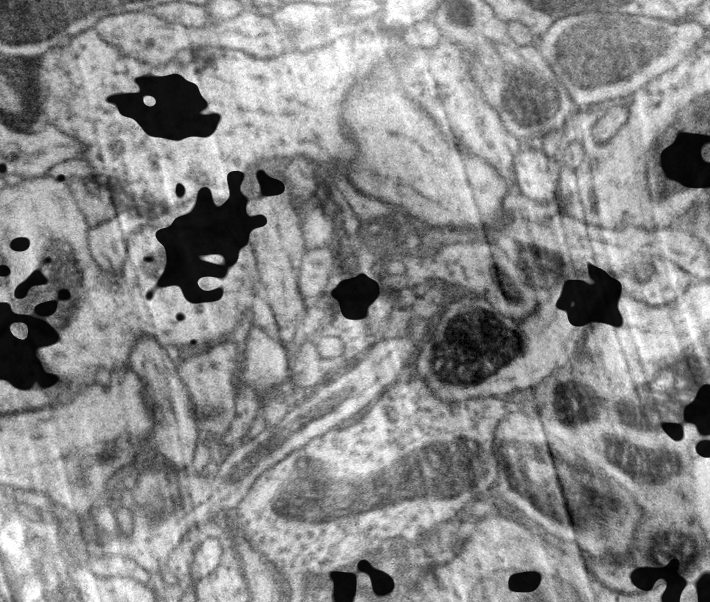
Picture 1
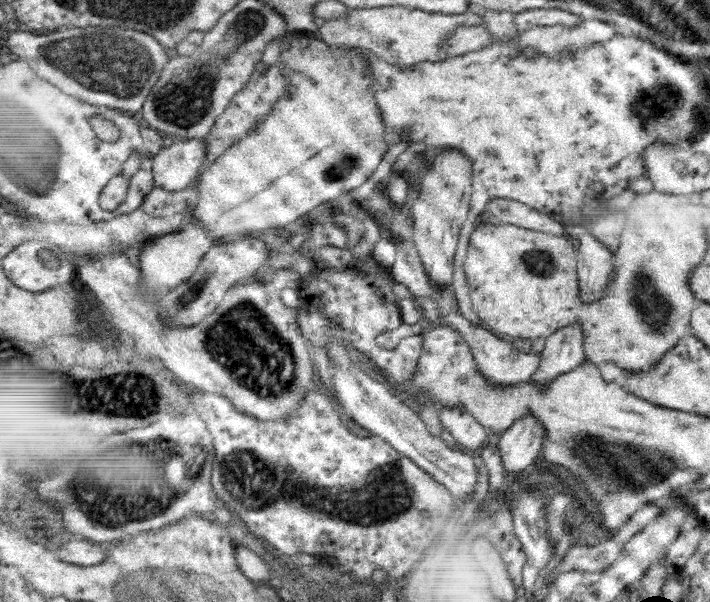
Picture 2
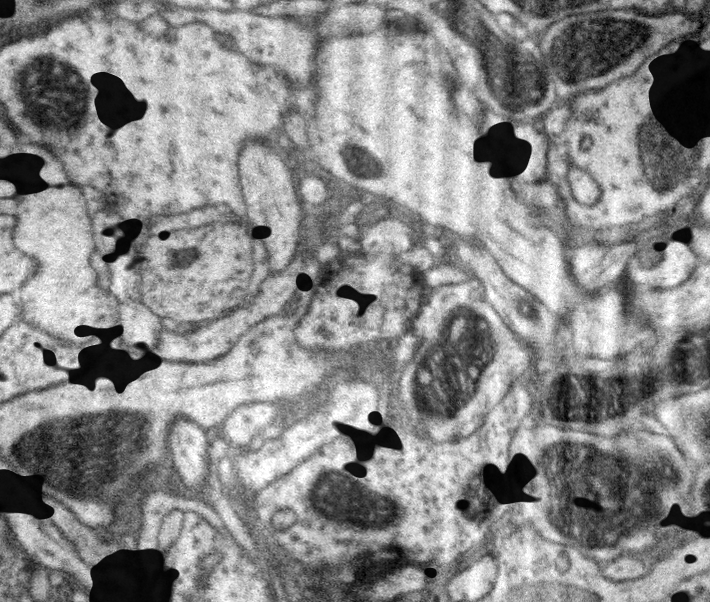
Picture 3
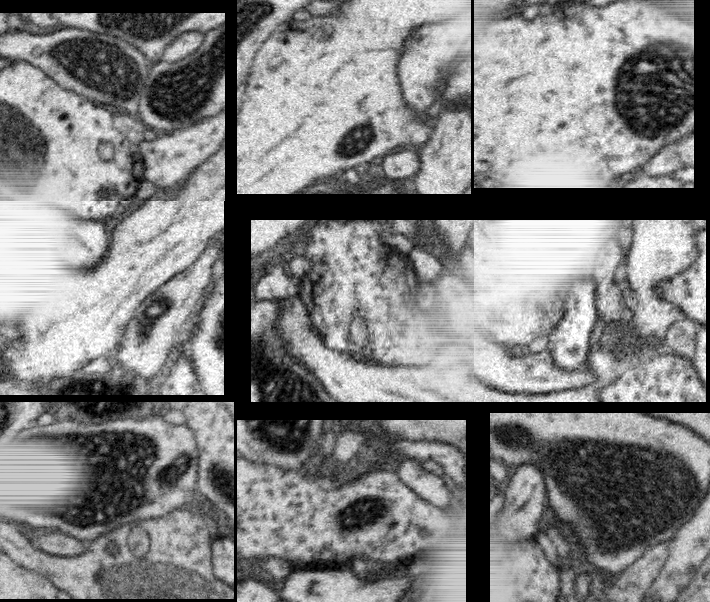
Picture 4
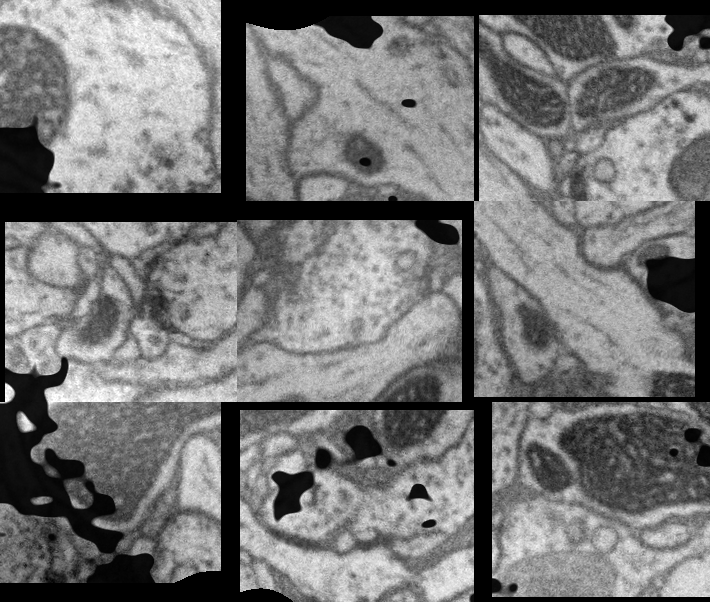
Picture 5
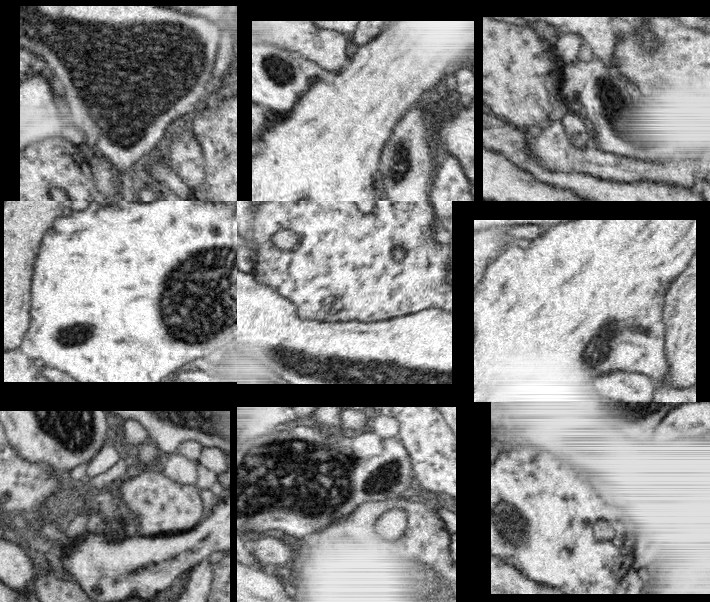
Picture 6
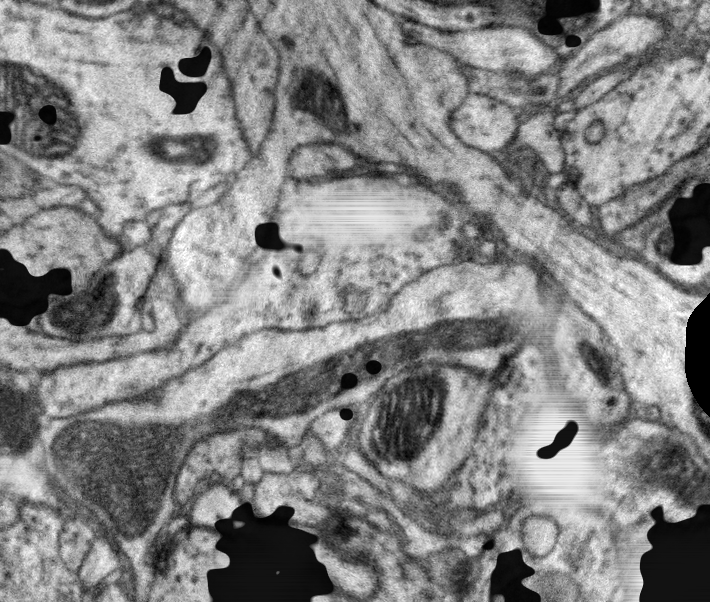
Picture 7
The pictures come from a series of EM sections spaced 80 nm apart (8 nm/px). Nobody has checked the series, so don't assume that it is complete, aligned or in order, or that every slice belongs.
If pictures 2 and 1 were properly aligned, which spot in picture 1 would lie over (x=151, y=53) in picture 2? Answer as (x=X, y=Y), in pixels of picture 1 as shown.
(x=560, y=42)

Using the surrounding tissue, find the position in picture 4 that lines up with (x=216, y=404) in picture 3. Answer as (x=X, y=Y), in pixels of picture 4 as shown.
(x=507, y=435)

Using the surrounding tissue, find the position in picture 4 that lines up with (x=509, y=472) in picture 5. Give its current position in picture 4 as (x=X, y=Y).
(x=202, y=480)

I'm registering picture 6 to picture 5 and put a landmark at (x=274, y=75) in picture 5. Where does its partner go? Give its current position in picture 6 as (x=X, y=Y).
(x=677, y=282)

